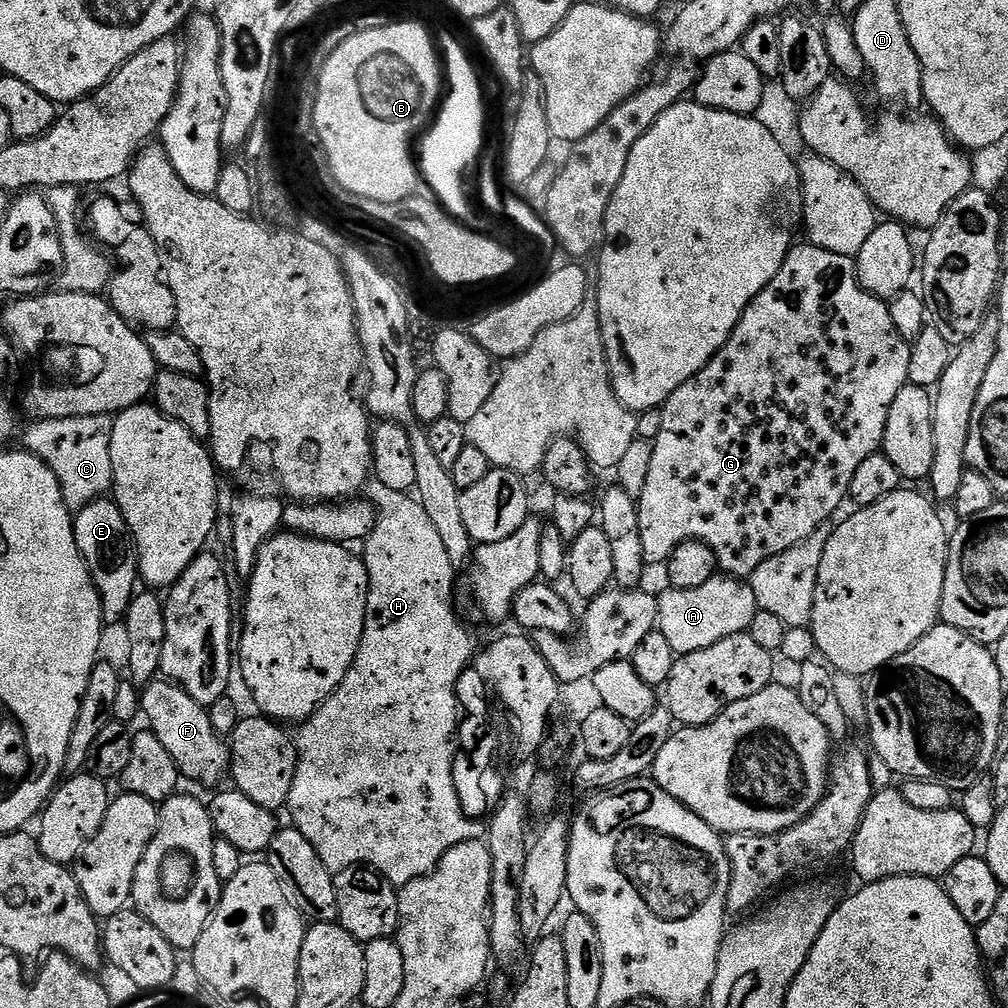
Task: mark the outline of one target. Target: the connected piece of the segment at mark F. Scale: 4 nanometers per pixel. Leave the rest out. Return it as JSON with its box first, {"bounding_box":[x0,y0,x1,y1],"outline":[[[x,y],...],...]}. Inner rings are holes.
{"bounding_box":[140,678,232,789],"outline":[[[157,678],[140,692],[140,711],[143,719],[148,719],[147,727],[166,746],[174,766],[178,766],[185,781],[193,780],[196,784],[205,784],[215,789],[220,779],[227,777],[232,763],[229,745],[216,733],[212,725],[212,716],[205,705],[194,702],[186,690],[173,684],[167,678]]]}

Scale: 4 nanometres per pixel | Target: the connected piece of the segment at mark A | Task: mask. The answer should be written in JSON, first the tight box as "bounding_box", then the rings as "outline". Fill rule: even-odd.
{"bounding_box":[658,574,758,654],"outline":[[[717,574],[710,582],[690,590],[669,587],[658,596],[658,630],[678,654],[714,646],[727,636],[747,632],[754,614],[758,611],[751,583],[727,574]]]}

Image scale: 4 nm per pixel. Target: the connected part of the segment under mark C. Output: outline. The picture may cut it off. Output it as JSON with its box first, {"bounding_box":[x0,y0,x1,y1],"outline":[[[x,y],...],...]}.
{"bounding_box":[23,416,112,510],"outline":[[[79,416],[57,420],[36,420],[24,436],[23,447],[33,452],[58,478],[62,498],[69,510],[85,508],[90,502],[107,497],[112,491],[110,438],[112,420],[106,416]]]}

